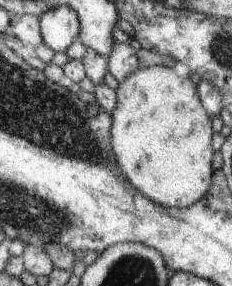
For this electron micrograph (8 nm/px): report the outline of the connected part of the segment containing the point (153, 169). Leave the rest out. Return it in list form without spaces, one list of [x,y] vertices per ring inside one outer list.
[[[156,65],[136,69],[116,89],[117,102],[112,113],[112,148],[122,173],[131,185],[145,197],[167,207],[184,208],[193,205],[208,193],[212,186],[213,117],[201,103],[198,87],[189,78],[181,77],[172,67]]]

